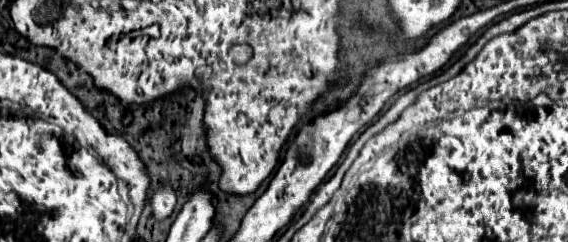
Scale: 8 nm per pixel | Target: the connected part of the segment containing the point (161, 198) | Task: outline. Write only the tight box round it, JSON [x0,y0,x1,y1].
[151,186,177,220]

